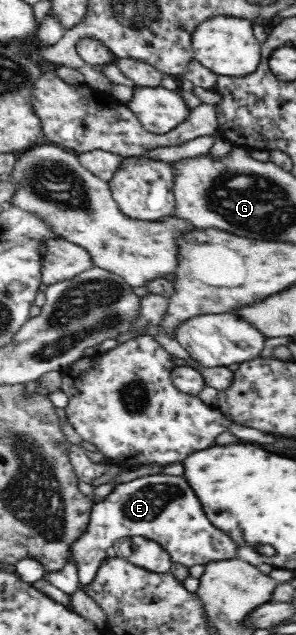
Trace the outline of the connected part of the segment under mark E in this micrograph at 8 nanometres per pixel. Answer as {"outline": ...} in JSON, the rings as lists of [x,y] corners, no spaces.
{"outline":[[[160,472],[120,483],[105,499],[93,505],[88,527],[70,546],[68,562],[75,564],[79,582],[92,582],[105,558],[106,549],[118,539],[129,536],[157,542],[168,552],[172,562],[179,562],[187,568],[194,564],[205,565],[220,559],[236,558],[236,543],[208,522],[198,497],[184,476],[168,476]]]}

